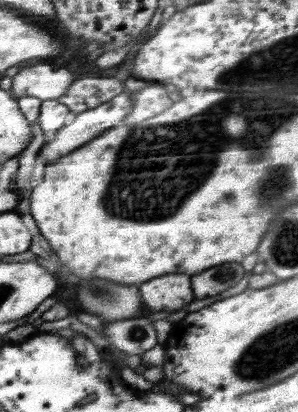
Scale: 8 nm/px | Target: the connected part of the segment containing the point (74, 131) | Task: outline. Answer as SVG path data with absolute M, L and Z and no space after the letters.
M123 91L97 108L77 114L73 122L56 130L55 138L51 142L41 145L39 158L43 158L47 163L53 163L67 156L103 131L125 120L125 116L131 110L133 110L132 95Z

